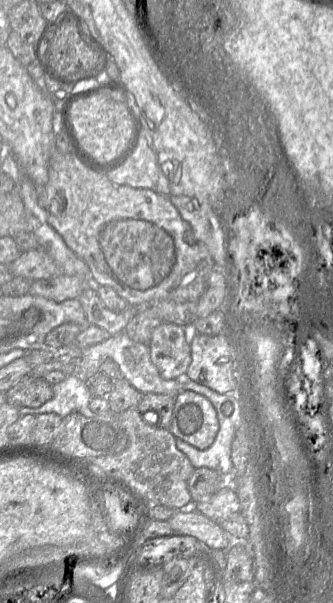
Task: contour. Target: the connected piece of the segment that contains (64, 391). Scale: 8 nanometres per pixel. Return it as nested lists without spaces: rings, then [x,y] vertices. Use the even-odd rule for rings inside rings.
[[[67,375],[63,381],[52,385],[52,390],[53,397],[42,406],[38,408],[19,408],[20,417],[54,413],[61,418],[65,418],[74,412],[78,412],[87,418],[95,415],[89,408],[89,402],[93,395],[84,380],[74,375]]]

